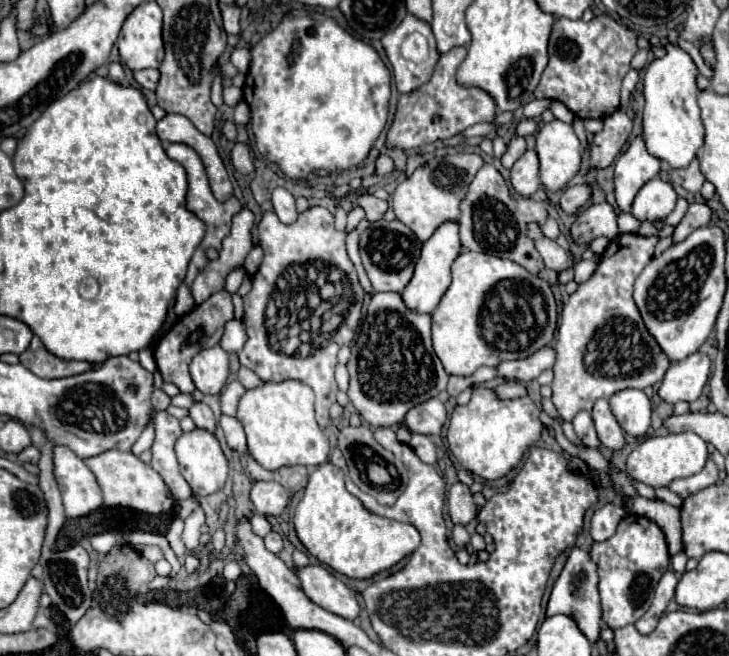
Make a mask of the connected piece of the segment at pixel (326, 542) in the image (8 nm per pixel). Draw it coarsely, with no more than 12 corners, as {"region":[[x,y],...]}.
{"region":[[332,462],[294,512],[300,542],[350,578],[420,546],[412,524],[372,514]]}

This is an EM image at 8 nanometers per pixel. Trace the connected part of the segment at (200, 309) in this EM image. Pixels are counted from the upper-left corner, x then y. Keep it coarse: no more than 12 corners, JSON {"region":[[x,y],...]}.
{"region":[[226,290],[182,316],[156,344],[164,382],[194,392],[190,360],[220,342]]}

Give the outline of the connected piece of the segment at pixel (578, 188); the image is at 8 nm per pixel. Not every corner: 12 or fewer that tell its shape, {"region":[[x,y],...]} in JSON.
{"region":[[590,184],[568,186],[560,208],[576,212],[590,200]]}

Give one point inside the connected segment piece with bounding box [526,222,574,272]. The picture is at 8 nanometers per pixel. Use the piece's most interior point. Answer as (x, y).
(554, 257)

